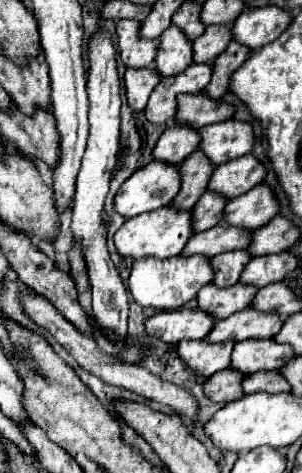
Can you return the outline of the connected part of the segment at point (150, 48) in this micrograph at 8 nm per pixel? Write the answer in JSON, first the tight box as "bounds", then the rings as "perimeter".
{"bounds":[116,20,160,68],"perimeter":[[[120,20],[116,28],[120,56],[128,68],[148,68],[150,64],[154,64],[156,48],[160,46],[160,38],[158,40],[140,38],[138,28],[140,28],[138,20]]]}

